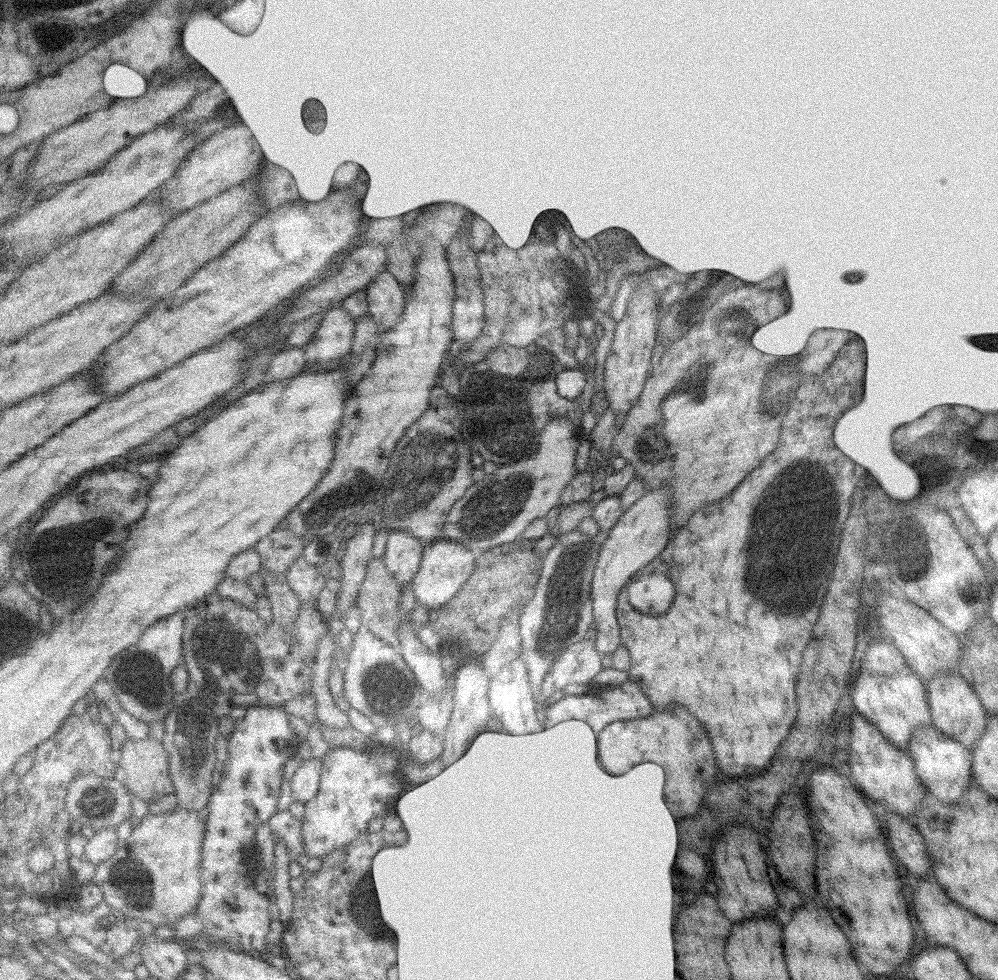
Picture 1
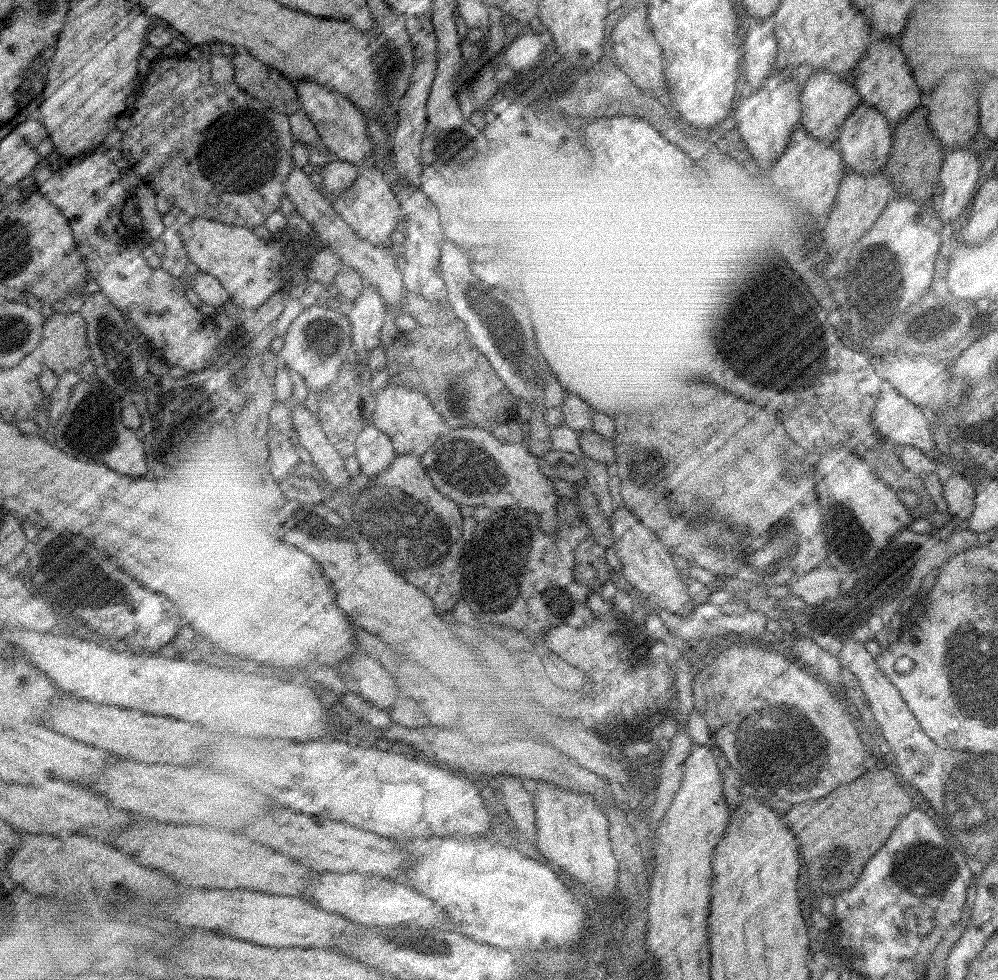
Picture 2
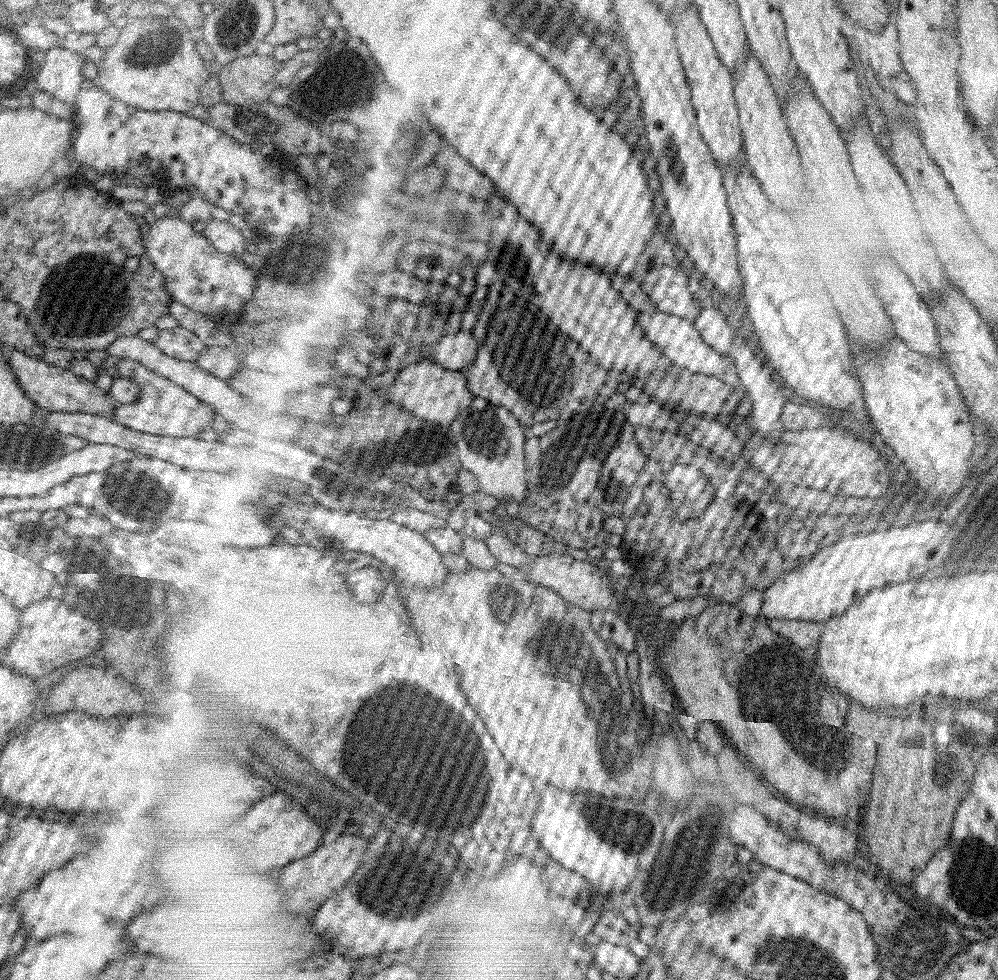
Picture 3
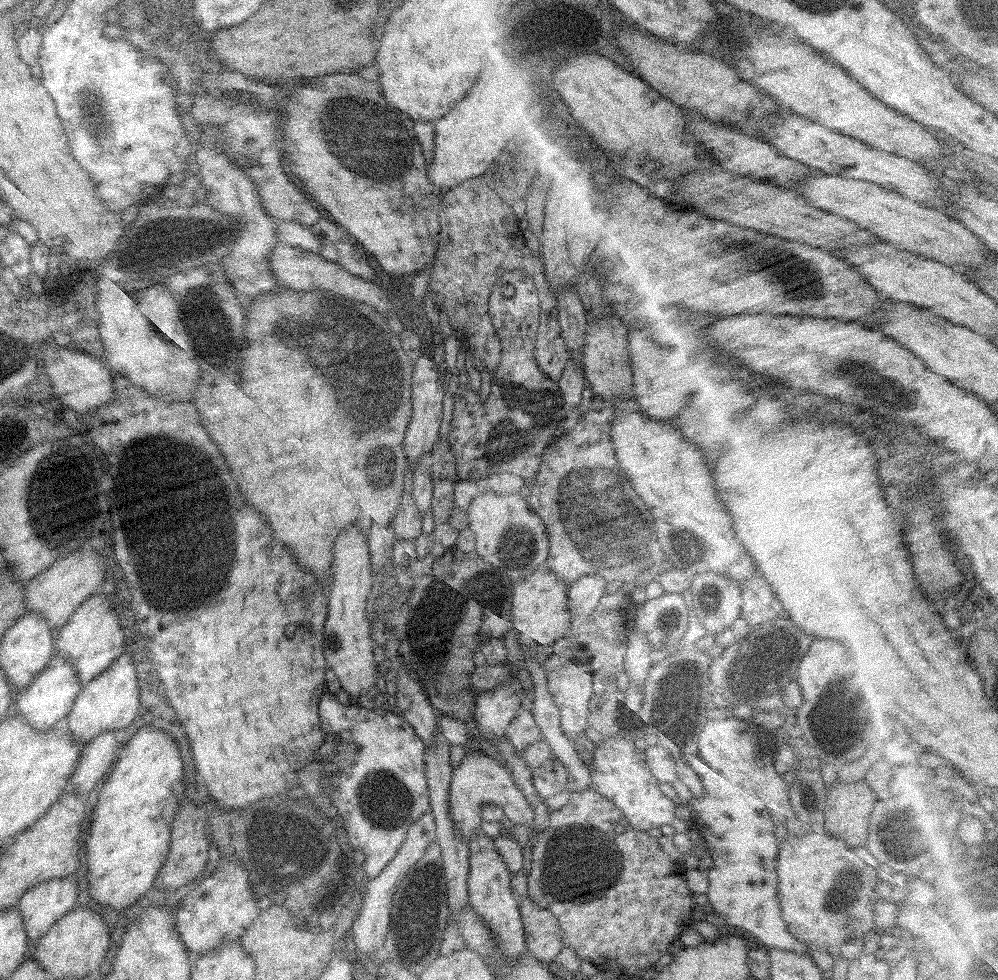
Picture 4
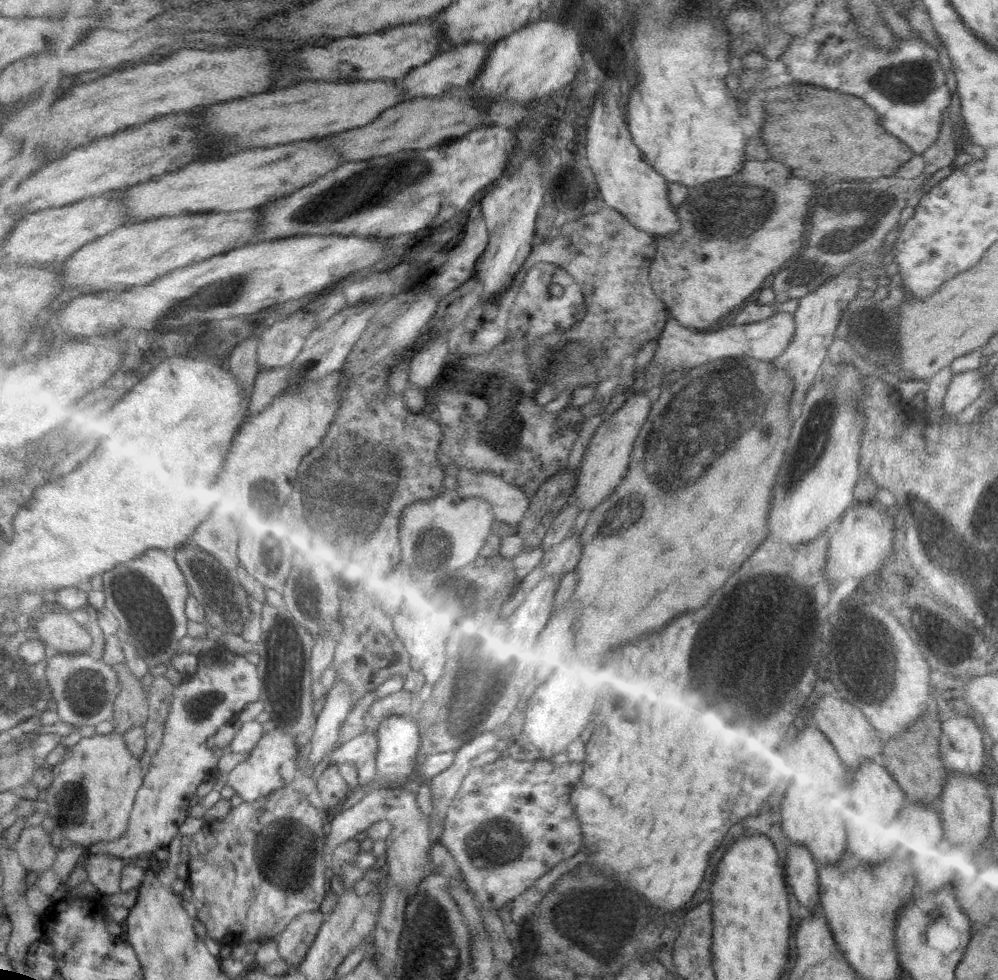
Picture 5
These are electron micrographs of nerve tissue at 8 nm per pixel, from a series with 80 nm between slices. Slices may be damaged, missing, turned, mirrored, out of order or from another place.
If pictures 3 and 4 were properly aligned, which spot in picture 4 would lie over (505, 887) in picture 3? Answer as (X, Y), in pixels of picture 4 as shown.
(68, 391)

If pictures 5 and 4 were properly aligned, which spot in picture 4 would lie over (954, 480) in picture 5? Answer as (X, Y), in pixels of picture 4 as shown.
(3, 312)

